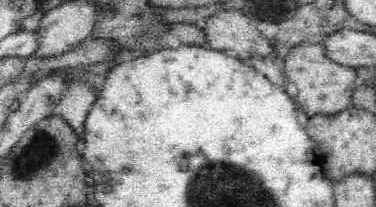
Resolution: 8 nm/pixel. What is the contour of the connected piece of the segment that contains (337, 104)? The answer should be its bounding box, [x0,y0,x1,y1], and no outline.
[285,43,356,117]

